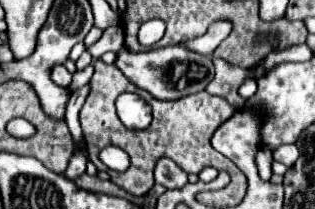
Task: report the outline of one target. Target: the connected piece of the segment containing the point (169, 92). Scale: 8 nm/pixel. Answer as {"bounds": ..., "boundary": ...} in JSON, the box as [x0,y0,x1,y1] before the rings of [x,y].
{"bounds":[115,46,215,100],"boundary":[[[125,46],[119,50],[119,56],[115,60],[115,66],[139,88],[147,90],[159,100],[177,100],[193,92],[205,90],[205,86],[211,82],[211,76],[215,76],[215,68],[211,58],[195,54],[183,46],[165,46],[149,52],[131,52]]]}

